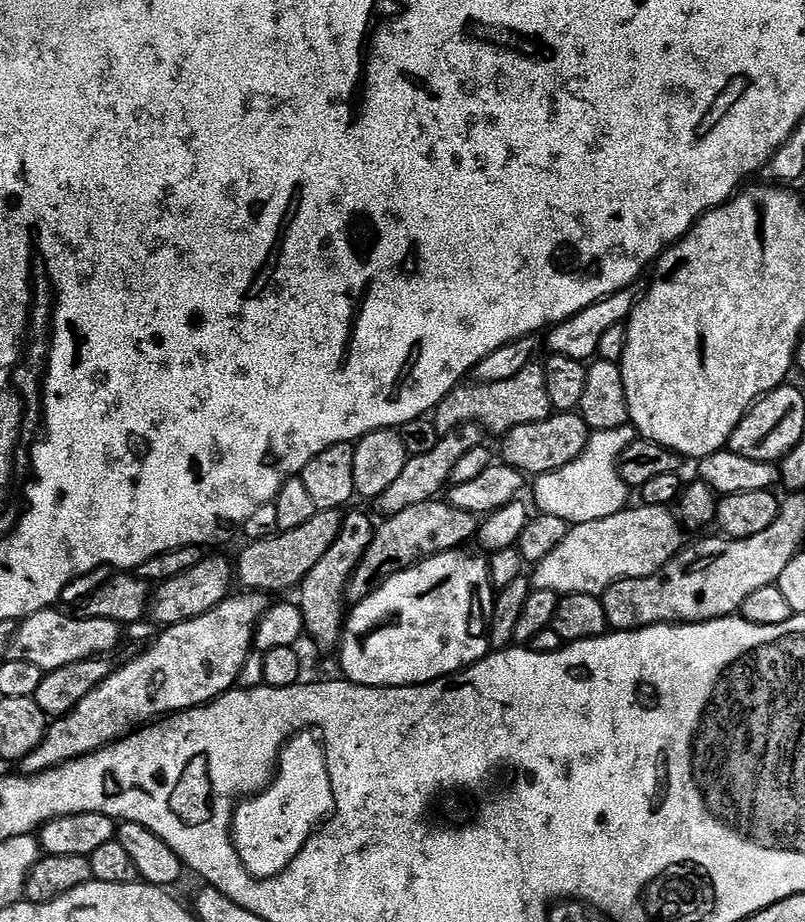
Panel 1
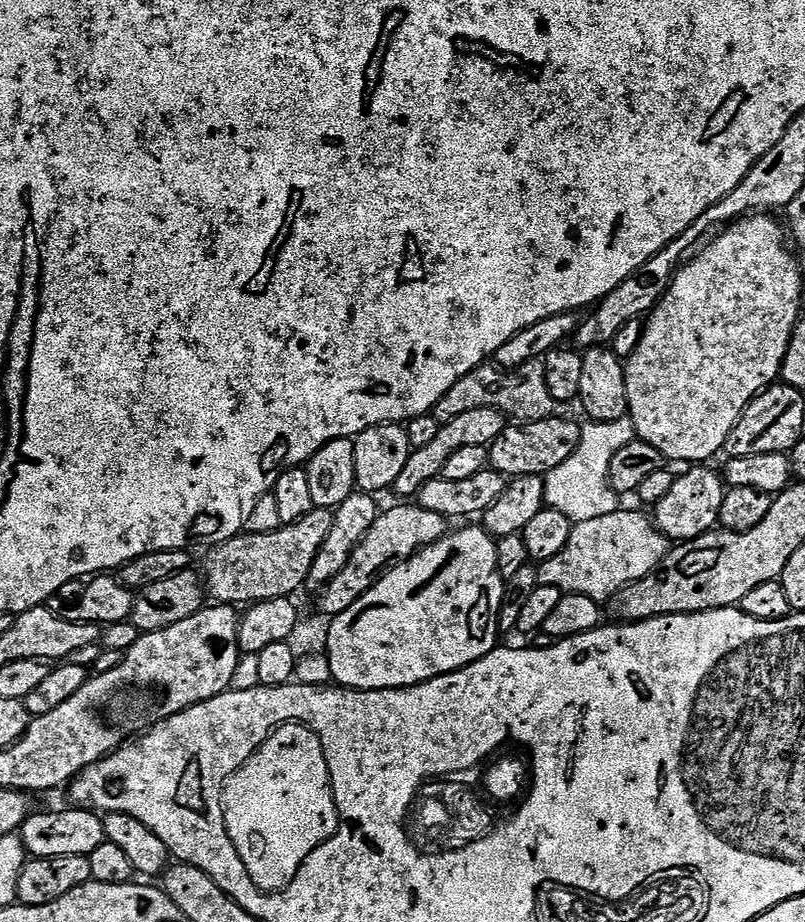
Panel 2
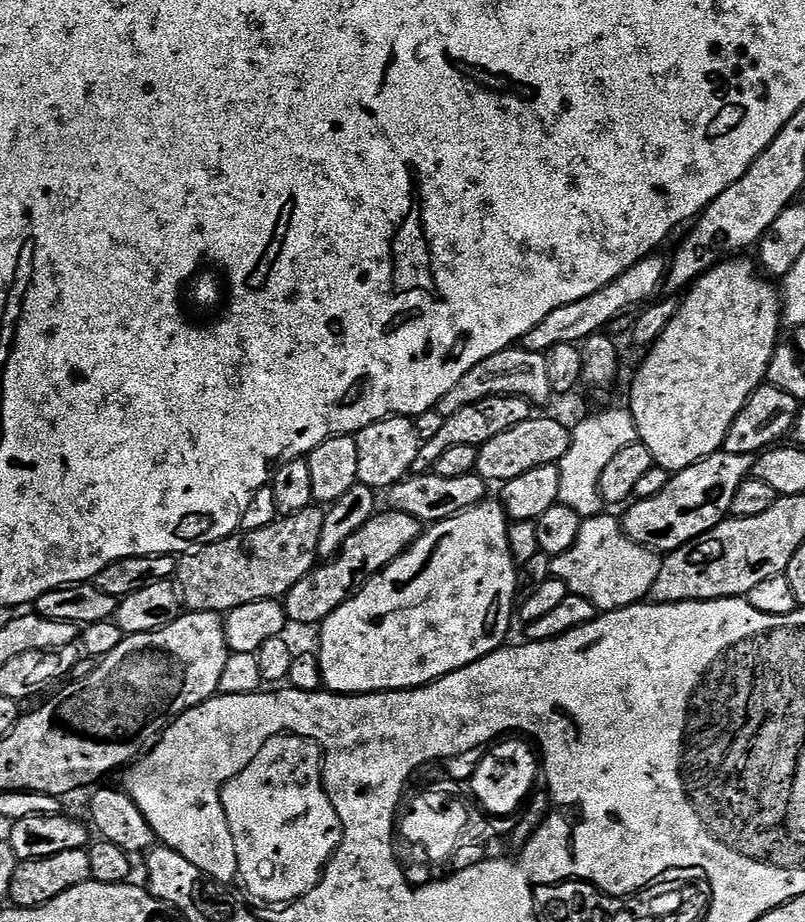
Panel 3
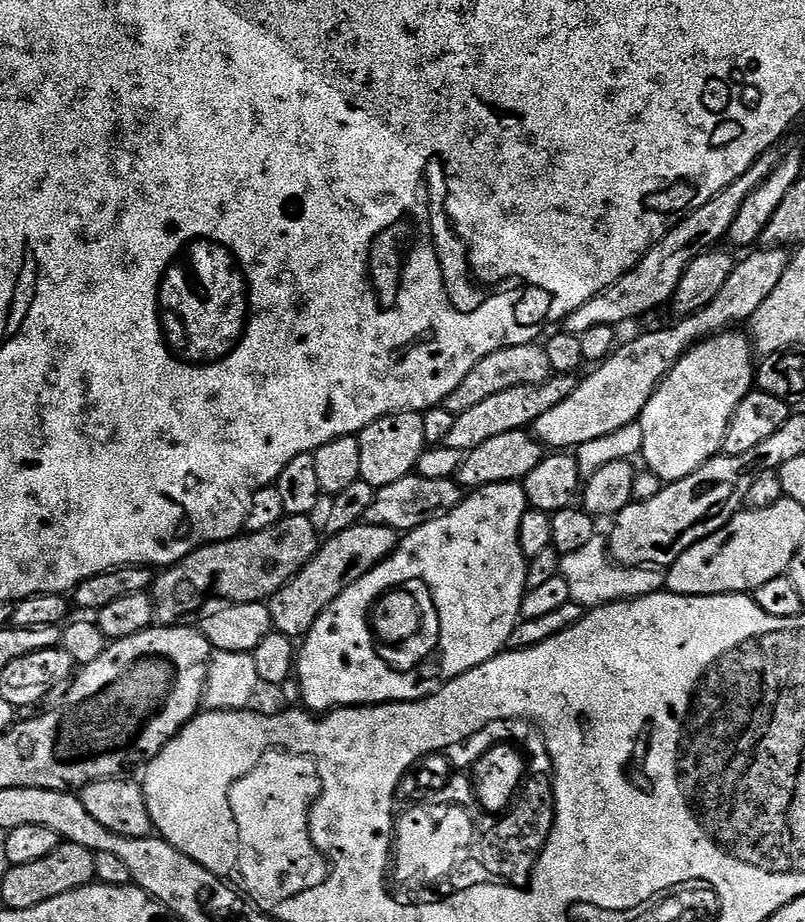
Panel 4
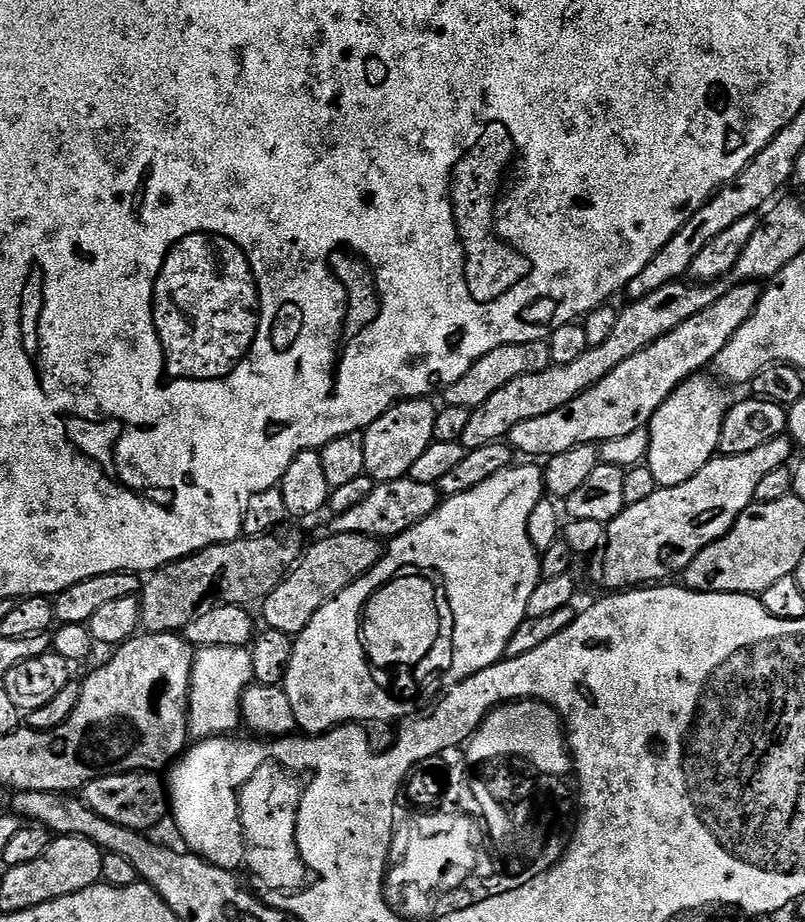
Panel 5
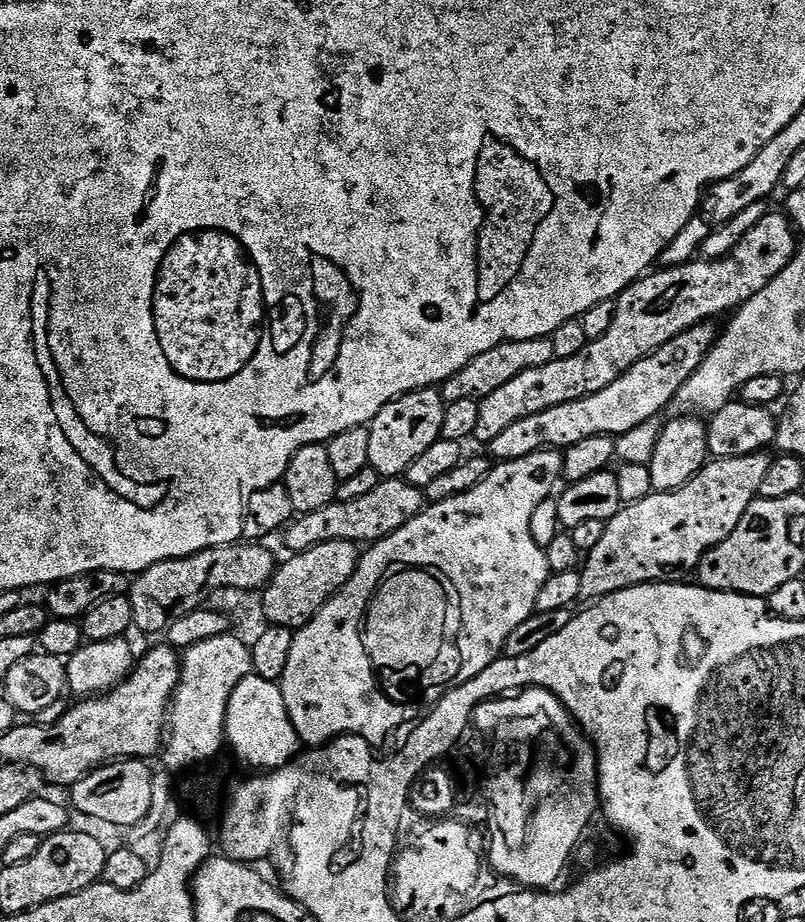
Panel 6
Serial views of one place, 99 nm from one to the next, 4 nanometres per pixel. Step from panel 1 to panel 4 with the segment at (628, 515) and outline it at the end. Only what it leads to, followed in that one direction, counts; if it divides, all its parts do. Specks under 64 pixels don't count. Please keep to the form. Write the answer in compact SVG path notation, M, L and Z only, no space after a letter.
M600 534L590 542L586 542L586 546L573 552L563 553L560 557L558 574L568 587L567 599L581 606L599 606L614 604L621 600L637 600L661 591L666 584L665 573L655 566L627 568L625 564L617 564L608 551L605 537Z

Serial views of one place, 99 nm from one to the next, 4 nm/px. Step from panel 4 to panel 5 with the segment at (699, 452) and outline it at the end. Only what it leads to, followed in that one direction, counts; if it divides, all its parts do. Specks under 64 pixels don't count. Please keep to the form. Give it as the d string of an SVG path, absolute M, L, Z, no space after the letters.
M697 374L682 381L670 398L658 406L647 426L650 446L646 469L652 475L653 485L662 488L678 486L694 478L694 474L698 474L698 470L719 453L718 438L730 407L729 389L719 379L704 375L708 374Z

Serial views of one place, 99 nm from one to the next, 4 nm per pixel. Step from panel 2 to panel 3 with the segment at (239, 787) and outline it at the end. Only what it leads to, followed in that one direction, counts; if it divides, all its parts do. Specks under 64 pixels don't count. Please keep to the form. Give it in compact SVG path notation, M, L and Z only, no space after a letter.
M272 736L263 744L258 754L252 756L240 769L234 779L228 780L221 789L220 800L223 802L222 816L230 826L231 840L234 842L234 850L238 857L238 878L240 884L254 898L268 904L266 906L284 906L295 899L299 899L309 892L317 884L323 875L324 869L331 860L336 848L341 844L344 827L333 803L330 802L328 792L324 788L323 780L323 753L319 745L313 740L303 739L301 736Z

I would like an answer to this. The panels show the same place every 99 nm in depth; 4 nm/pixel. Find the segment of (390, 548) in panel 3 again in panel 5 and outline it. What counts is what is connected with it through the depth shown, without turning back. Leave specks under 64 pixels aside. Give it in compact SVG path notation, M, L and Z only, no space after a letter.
M328 534L325 540L317 544L309 543L281 584L274 586L274 590L270 590L270 594L264 597L263 623L287 636L299 636L321 606L346 590L359 576L365 576L381 555L382 544L375 536Z

